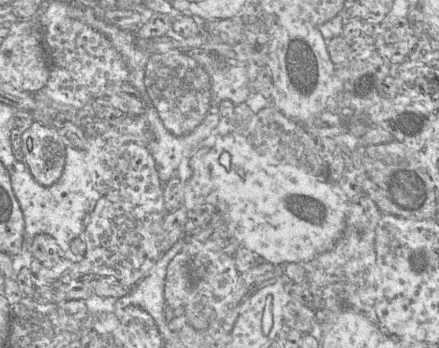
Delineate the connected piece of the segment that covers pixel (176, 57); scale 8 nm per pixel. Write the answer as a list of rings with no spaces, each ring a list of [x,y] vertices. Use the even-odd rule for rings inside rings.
[[[183,51],[151,54],[145,68],[144,82],[148,102],[157,110],[164,127],[175,136],[193,131],[208,113],[211,102],[209,75]]]

